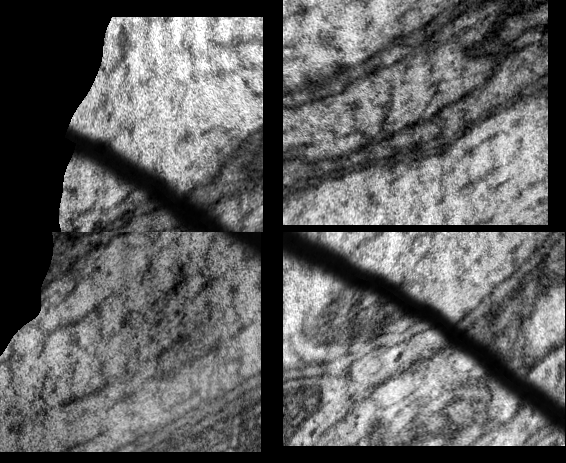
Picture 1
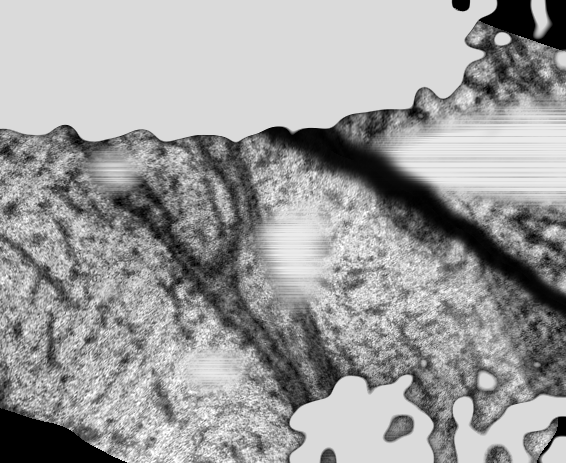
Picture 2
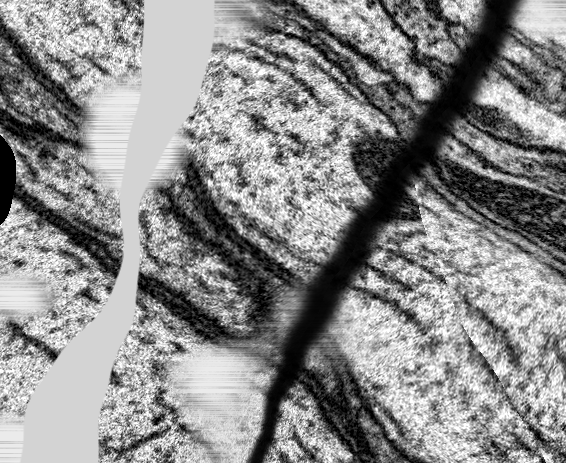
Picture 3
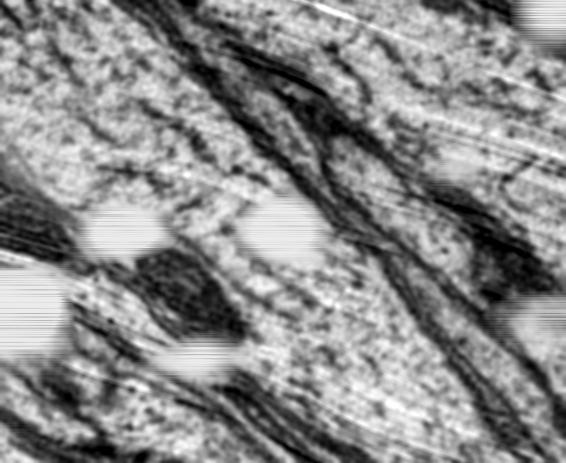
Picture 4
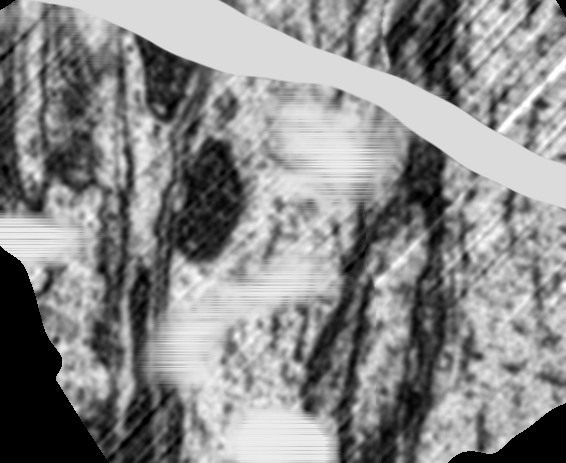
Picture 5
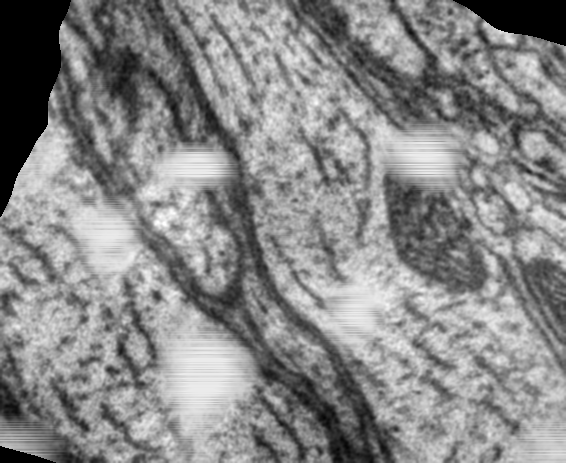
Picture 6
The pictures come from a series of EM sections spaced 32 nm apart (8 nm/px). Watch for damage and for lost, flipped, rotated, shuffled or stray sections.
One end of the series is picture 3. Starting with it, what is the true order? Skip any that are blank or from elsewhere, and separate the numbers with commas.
3, 6, 1, 2, 5, 4

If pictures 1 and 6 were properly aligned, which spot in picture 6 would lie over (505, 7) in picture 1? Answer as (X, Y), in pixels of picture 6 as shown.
(93, 94)

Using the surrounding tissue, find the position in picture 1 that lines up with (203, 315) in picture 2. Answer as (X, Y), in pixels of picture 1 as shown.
(193, 163)

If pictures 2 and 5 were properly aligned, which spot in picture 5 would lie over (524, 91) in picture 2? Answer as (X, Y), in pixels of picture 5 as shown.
(20, 186)

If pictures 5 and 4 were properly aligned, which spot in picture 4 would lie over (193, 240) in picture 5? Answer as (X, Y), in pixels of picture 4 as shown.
(218, 333)

